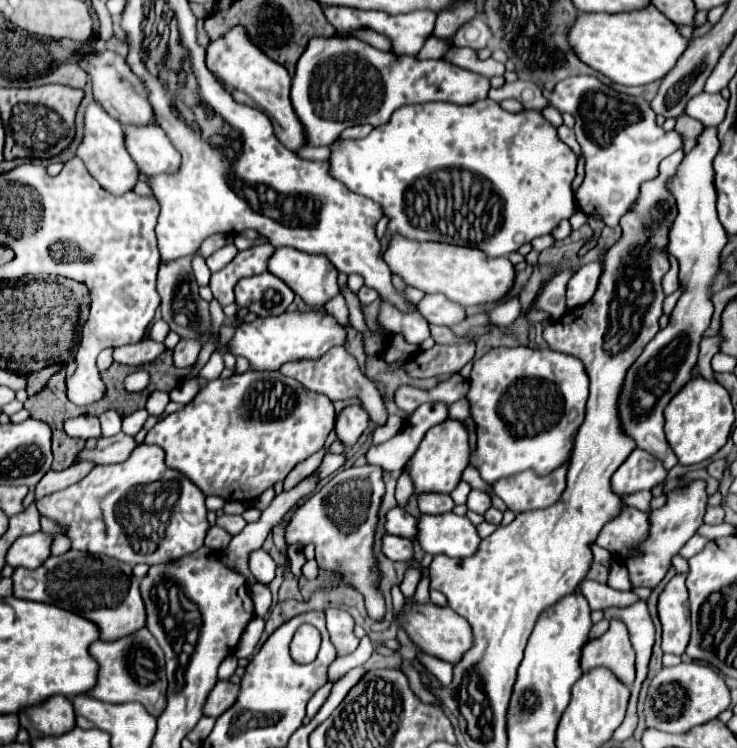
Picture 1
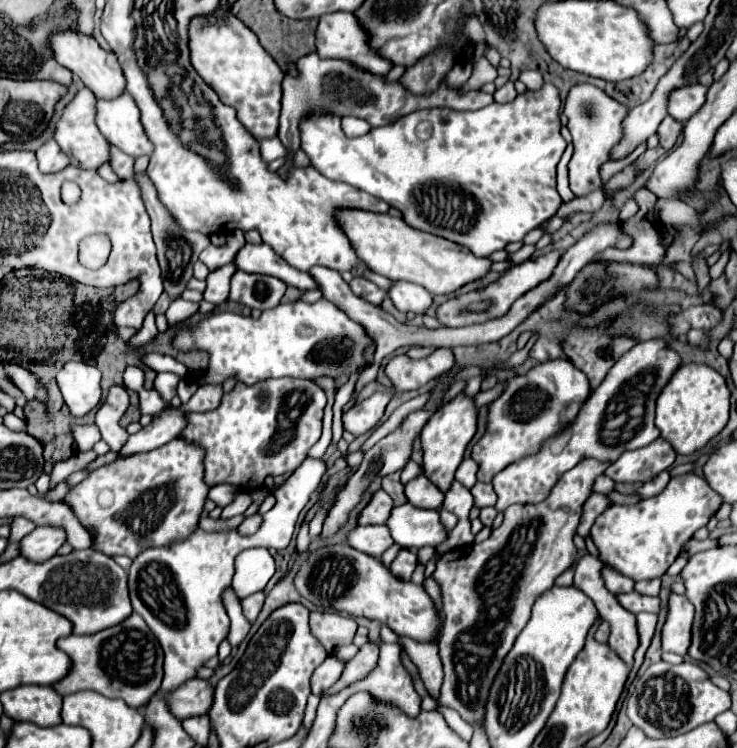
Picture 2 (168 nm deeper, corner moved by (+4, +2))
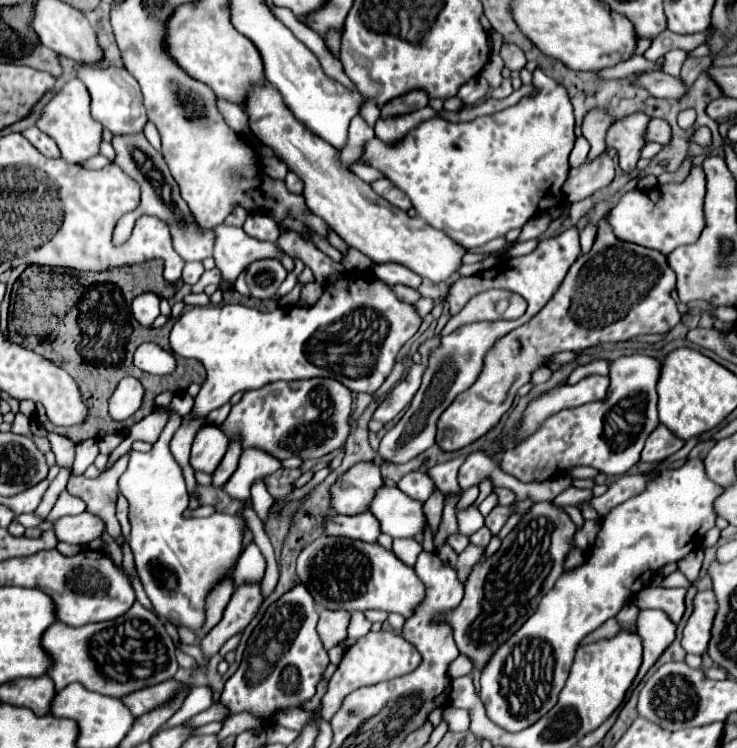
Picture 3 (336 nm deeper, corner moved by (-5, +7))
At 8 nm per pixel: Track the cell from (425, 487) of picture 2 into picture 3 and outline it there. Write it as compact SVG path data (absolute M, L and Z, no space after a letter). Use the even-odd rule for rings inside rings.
M410 472L408 476L404 476L398 482L398 488L402 492L406 492L408 496L412 496L416 500L422 500L422 502L426 502L432 496L432 492L436 490L434 482L424 472Z

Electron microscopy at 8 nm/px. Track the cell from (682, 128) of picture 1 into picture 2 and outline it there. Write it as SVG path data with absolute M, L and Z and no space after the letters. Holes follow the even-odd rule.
M667 115L663 121L661 121L661 127L657 129L657 135L659 135L659 143L661 147L667 151L675 145L677 137L681 133L681 123L675 121L671 115Z

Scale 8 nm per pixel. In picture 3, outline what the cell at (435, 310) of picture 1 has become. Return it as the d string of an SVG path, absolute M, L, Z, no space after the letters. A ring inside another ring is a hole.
M378 264L372 268L372 272L386 284L404 284L414 290L418 290L422 284L422 278L418 274L410 272L408 268L402 268L400 264Z

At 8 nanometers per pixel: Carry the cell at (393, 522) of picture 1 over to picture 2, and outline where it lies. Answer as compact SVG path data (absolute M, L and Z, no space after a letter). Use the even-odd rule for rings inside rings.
M379 489L377 493L373 493L369 505L359 513L357 523L359 525L383 525L391 509L393 509L393 499L383 489Z

